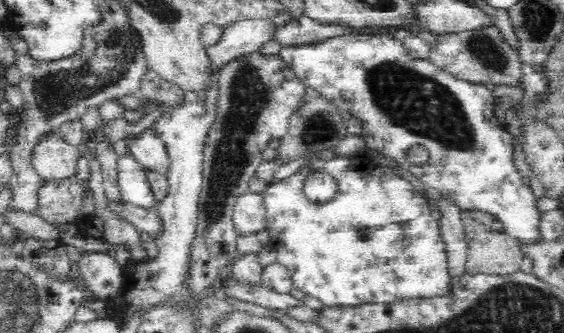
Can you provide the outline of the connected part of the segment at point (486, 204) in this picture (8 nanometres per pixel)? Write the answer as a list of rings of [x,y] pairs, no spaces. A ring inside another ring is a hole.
[[[358,31],[345,32],[344,34],[339,33],[338,36],[332,36],[316,44],[282,47],[278,52],[278,58],[282,60],[286,66],[290,67],[290,70],[294,72],[296,78],[302,82],[303,85],[307,84],[312,88],[317,88],[322,95],[336,104],[343,114],[348,112],[351,116],[362,119],[364,131],[362,132],[361,137],[367,148],[382,152],[384,156],[390,156],[394,161],[398,161],[399,168],[410,171],[418,178],[418,180],[420,180],[420,182],[424,183],[427,189],[432,188],[438,190],[438,195],[442,196],[444,199],[452,200],[460,207],[462,212],[477,209],[478,211],[491,213],[494,218],[502,222],[503,232],[517,238],[517,240],[521,240],[521,242],[536,242],[536,240],[541,240],[540,233],[538,233],[538,229],[536,229],[540,212],[537,210],[535,196],[529,185],[525,185],[522,182],[523,176],[518,172],[518,168],[514,165],[514,137],[506,131],[504,124],[498,121],[496,112],[494,111],[496,100],[492,97],[491,91],[484,87],[484,84],[474,84],[473,82],[462,80],[457,76],[452,76],[441,68],[434,66],[430,59],[413,59],[408,55],[406,49],[402,46],[402,43],[386,32],[377,34]],[[414,145],[422,145],[428,151],[428,161],[425,164],[422,164],[422,166],[414,166],[414,164],[408,162],[408,151]]]

